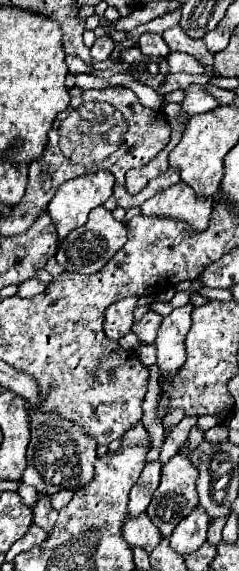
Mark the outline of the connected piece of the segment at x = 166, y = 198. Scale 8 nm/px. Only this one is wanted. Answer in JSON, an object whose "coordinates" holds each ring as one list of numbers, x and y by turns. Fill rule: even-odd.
{"coordinates":[[176,183,148,201,142,203,144,215,162,215,162,217,174,217,180,221,190,223,194,231,206,229,212,213,212,199,210,197,196,197,196,193,184,183]]}

